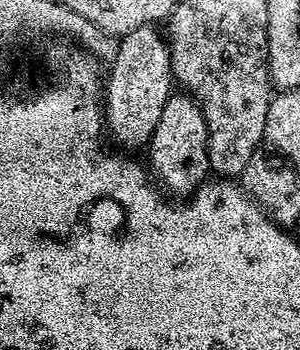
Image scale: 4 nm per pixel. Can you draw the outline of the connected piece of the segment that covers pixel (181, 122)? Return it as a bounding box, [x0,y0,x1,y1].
[146,92,210,195]

